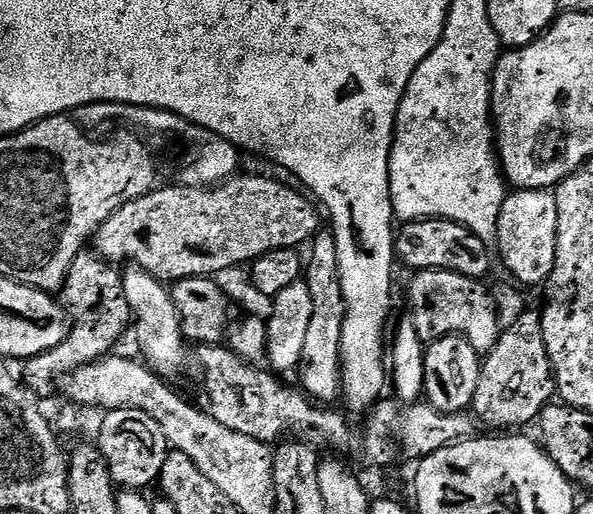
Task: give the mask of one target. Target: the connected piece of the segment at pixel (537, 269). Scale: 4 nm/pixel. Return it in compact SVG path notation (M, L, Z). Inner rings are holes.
M512 189L501 204L501 216L497 220L497 254L503 257L503 266L512 274L516 283L542 287L553 272L557 256L557 200L551 190Z

